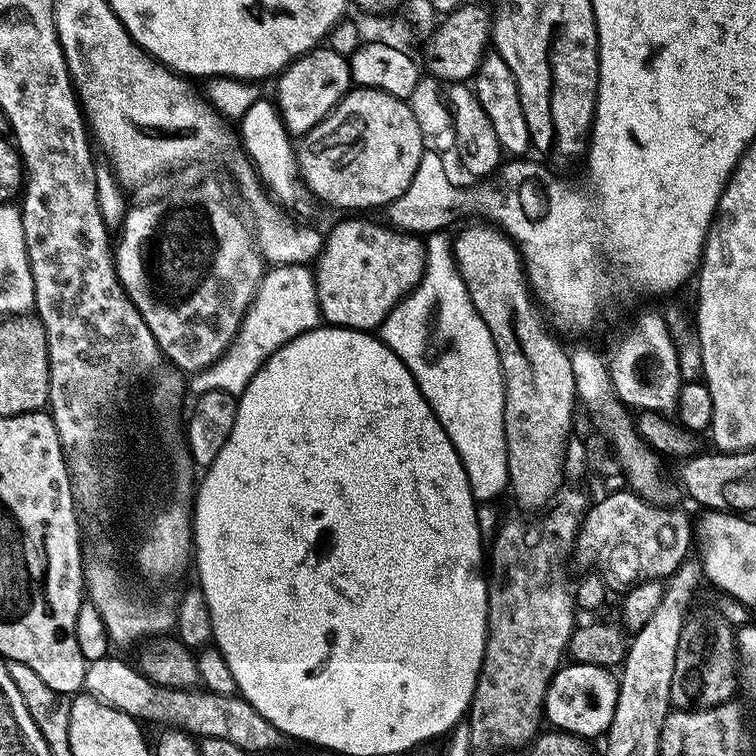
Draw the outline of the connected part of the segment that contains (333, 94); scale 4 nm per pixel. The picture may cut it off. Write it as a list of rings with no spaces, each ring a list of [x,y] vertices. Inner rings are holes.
[[[321,46],[307,52],[278,77],[280,85],[276,88],[274,103],[293,137],[303,138],[311,134],[354,88],[349,57],[328,47]]]

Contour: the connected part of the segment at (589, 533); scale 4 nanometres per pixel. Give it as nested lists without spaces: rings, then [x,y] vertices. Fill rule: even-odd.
[[[631,490],[623,491],[616,492],[613,496],[605,495],[589,507],[574,545],[575,559],[580,559],[588,570],[595,569],[609,585],[616,587],[617,584],[618,587],[624,588],[623,590],[631,590],[636,585],[651,580],[667,581],[683,564],[689,563],[691,556],[688,555],[692,552],[692,544],[694,548],[694,520],[684,512],[660,508],[664,506],[657,506],[653,501],[646,500]]]

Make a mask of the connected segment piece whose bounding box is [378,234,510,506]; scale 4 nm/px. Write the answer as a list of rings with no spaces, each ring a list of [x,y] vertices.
[[[427,237],[428,265],[422,282],[388,315],[378,336],[418,382],[426,402],[454,442],[458,458],[462,458],[477,505],[485,506],[510,488],[504,371],[490,326],[474,310],[456,265],[453,241],[446,237]]]

